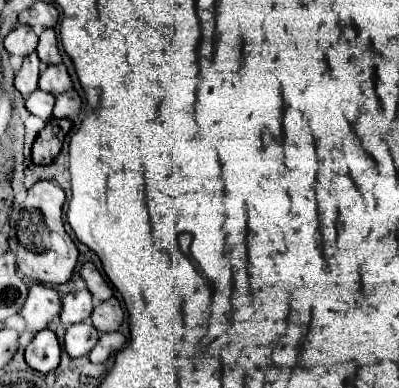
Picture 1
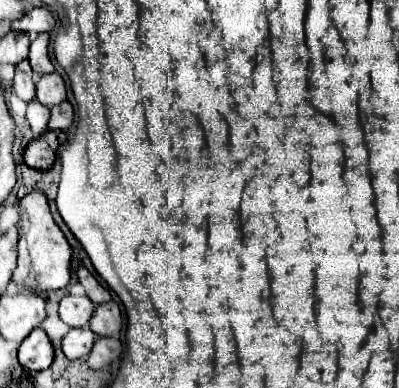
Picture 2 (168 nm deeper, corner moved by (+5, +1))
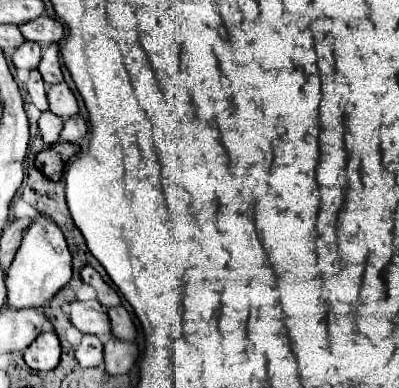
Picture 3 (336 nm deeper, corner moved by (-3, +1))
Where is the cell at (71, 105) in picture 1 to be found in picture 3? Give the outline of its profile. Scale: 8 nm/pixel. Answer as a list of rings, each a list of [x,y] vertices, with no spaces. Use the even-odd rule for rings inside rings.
[[[74,115],[74,117],[68,117],[64,119],[64,127],[62,127],[62,133],[60,133],[60,141],[70,141],[70,143],[80,143],[82,137],[86,135],[88,127],[84,123],[84,119],[80,115]]]

